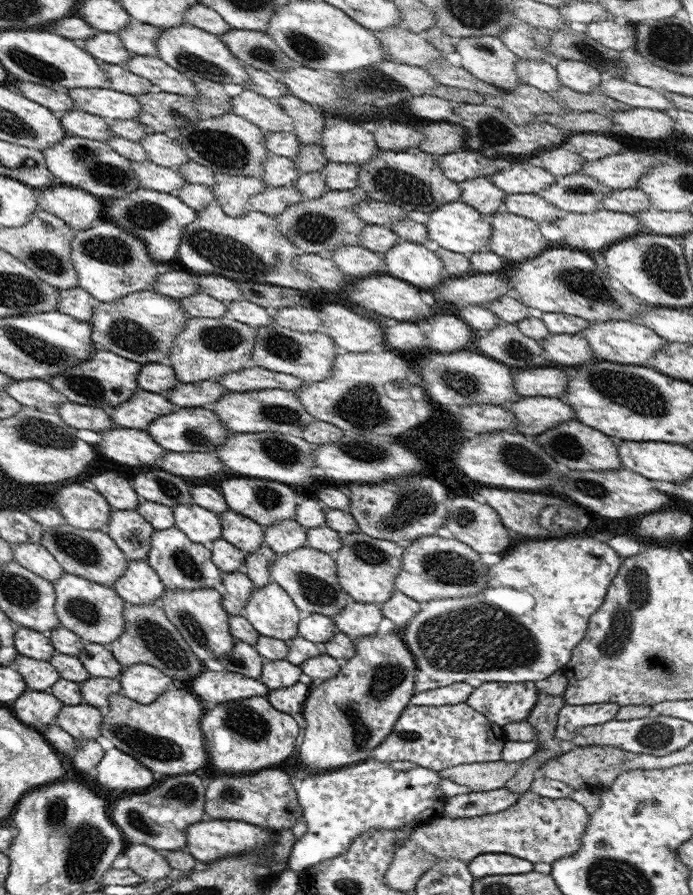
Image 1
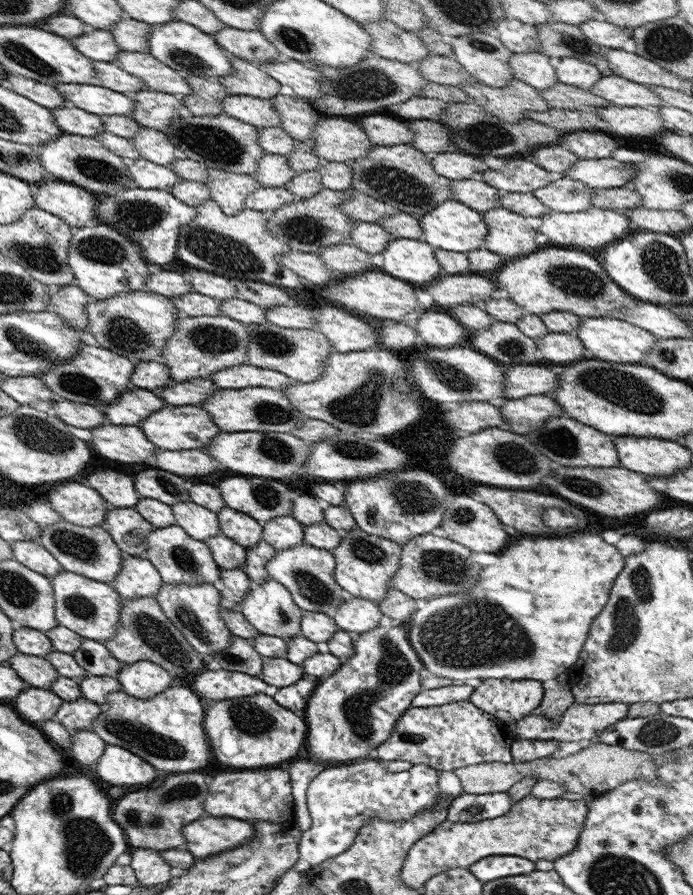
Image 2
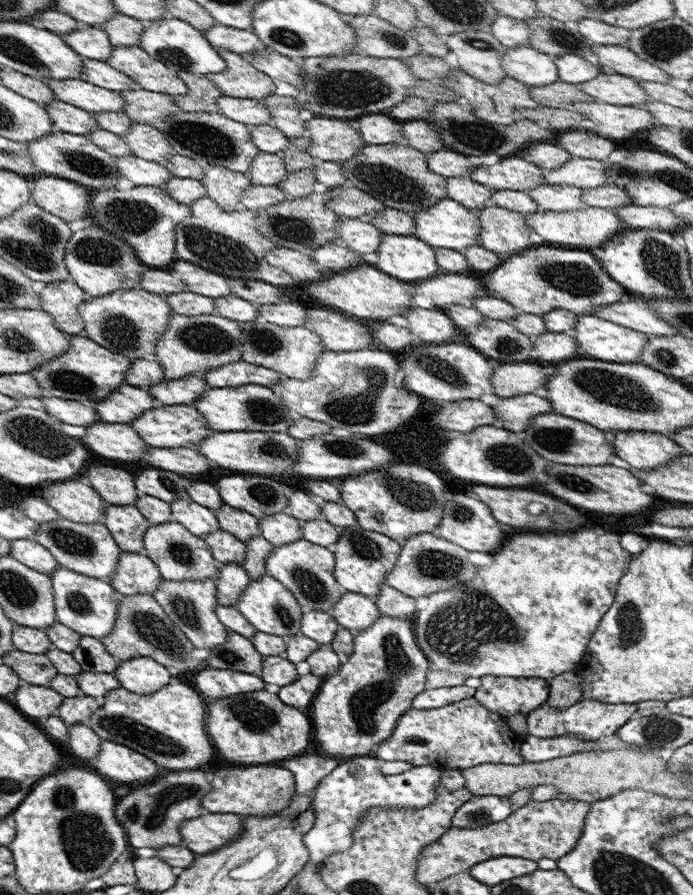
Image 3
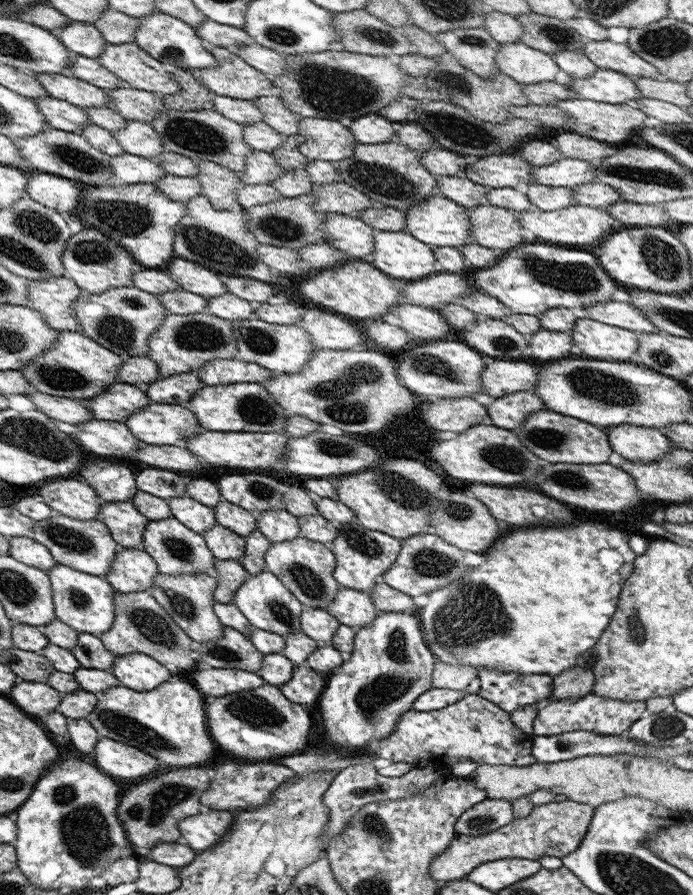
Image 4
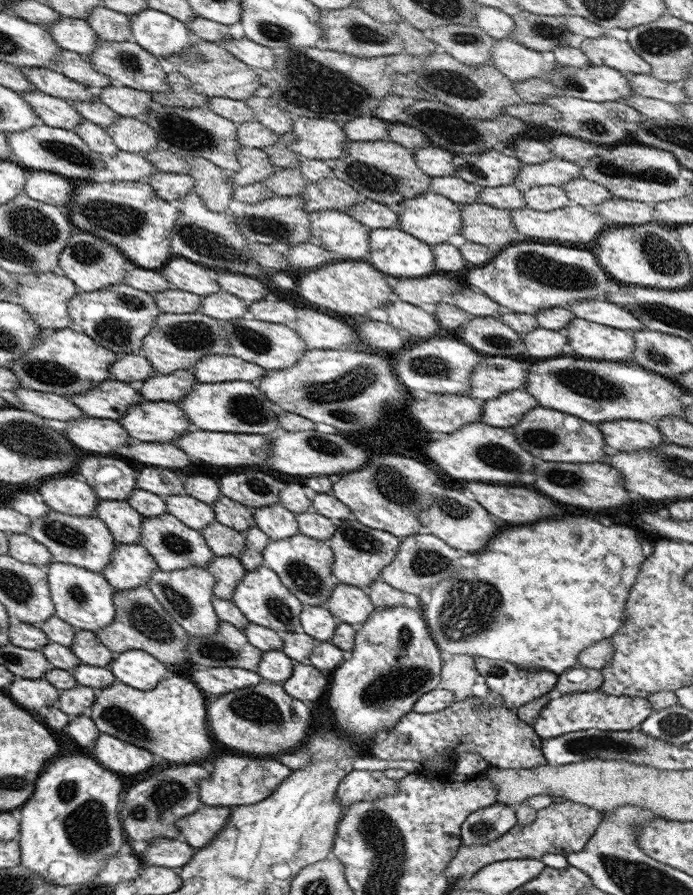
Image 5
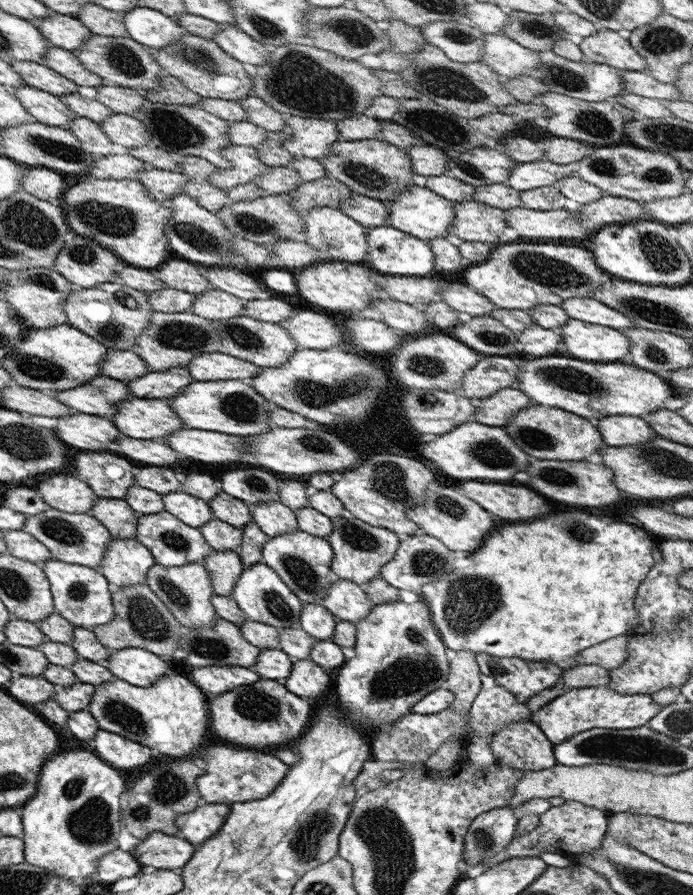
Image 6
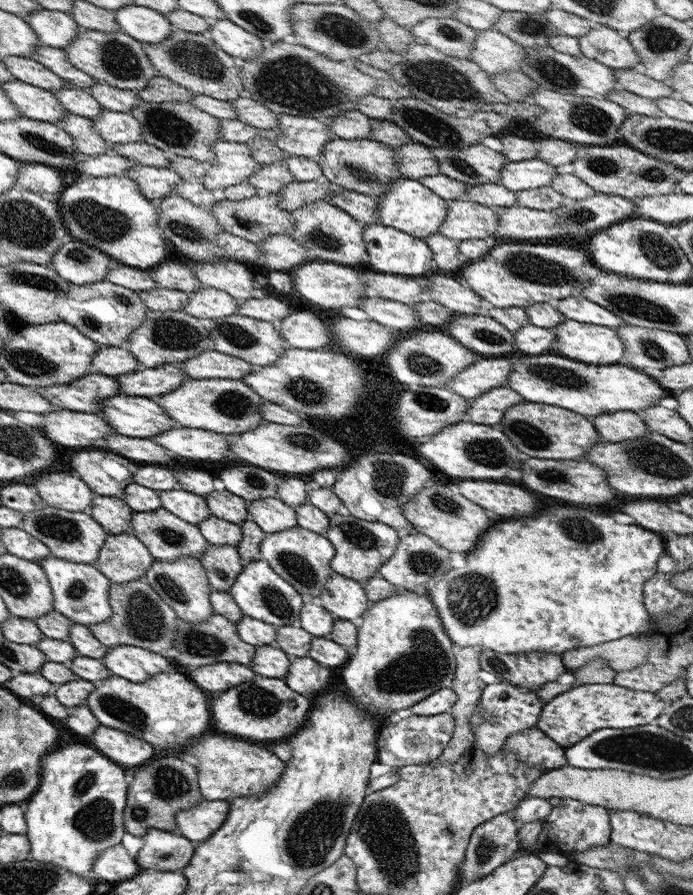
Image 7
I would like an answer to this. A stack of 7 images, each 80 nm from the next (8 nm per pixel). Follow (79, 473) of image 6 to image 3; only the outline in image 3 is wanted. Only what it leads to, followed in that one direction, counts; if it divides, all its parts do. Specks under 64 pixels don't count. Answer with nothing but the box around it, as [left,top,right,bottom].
[83,466,138,505]

